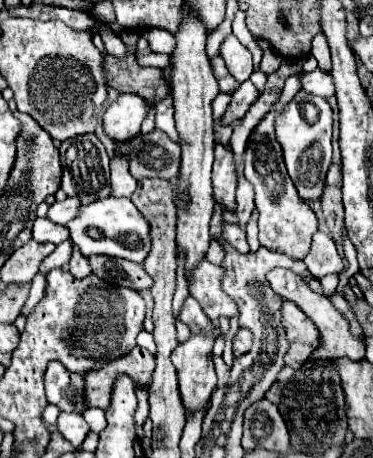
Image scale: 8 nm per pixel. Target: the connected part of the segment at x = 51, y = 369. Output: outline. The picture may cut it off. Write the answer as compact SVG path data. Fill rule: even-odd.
M51 362L47 366L45 392L47 392L47 400L55 404L61 412L85 410L83 374L69 372L61 362Z

